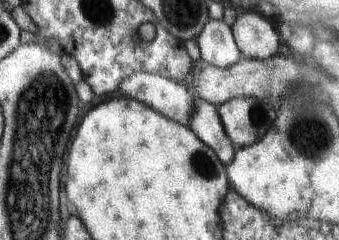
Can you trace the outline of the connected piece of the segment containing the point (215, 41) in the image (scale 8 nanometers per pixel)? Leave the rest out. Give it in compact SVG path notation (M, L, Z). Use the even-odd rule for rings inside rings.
M209 20L195 42L199 46L200 60L204 65L229 68L239 62L242 55L232 28L223 20Z

